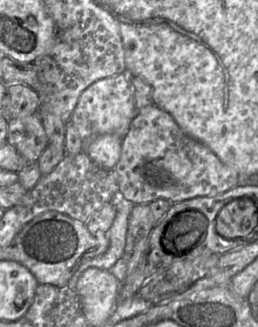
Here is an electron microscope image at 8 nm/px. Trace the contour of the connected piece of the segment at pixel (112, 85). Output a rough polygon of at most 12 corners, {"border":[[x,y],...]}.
{"border":[[131,78],[97,80],[69,121],[85,145],[127,134],[136,112]]}

